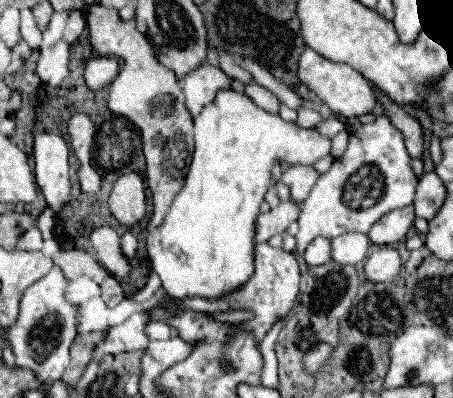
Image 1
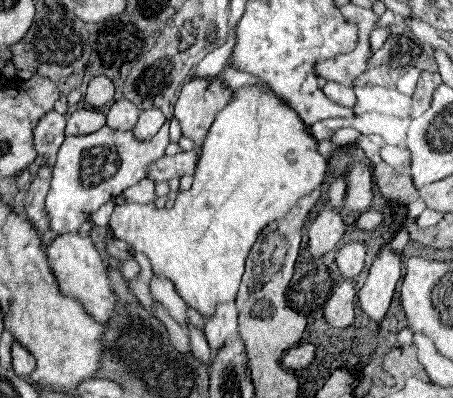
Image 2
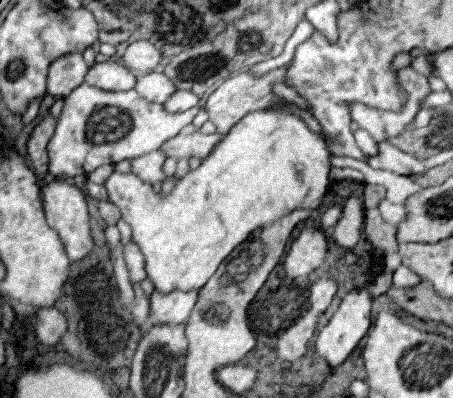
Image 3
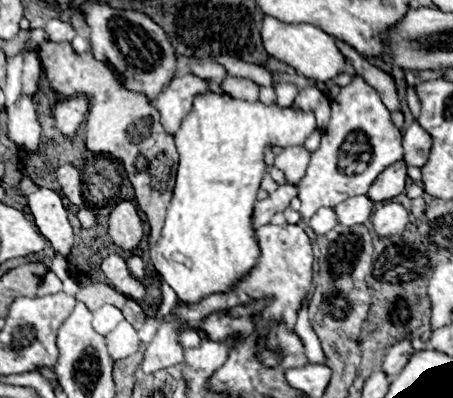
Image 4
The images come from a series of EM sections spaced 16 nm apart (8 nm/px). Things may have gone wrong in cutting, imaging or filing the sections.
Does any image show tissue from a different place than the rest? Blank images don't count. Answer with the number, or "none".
none

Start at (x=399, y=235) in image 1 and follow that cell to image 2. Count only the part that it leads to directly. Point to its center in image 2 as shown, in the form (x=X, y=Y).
(x=82, y=122)

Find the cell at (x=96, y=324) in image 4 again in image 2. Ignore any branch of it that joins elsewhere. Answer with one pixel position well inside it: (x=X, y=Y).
(x=397, y=157)

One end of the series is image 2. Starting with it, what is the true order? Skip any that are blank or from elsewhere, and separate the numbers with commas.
2, 3, 1, 4

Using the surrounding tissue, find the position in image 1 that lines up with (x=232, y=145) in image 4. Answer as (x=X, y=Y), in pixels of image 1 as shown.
(x=244, y=148)

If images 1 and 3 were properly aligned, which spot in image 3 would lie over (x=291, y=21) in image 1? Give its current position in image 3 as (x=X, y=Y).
(x=69, y=295)

